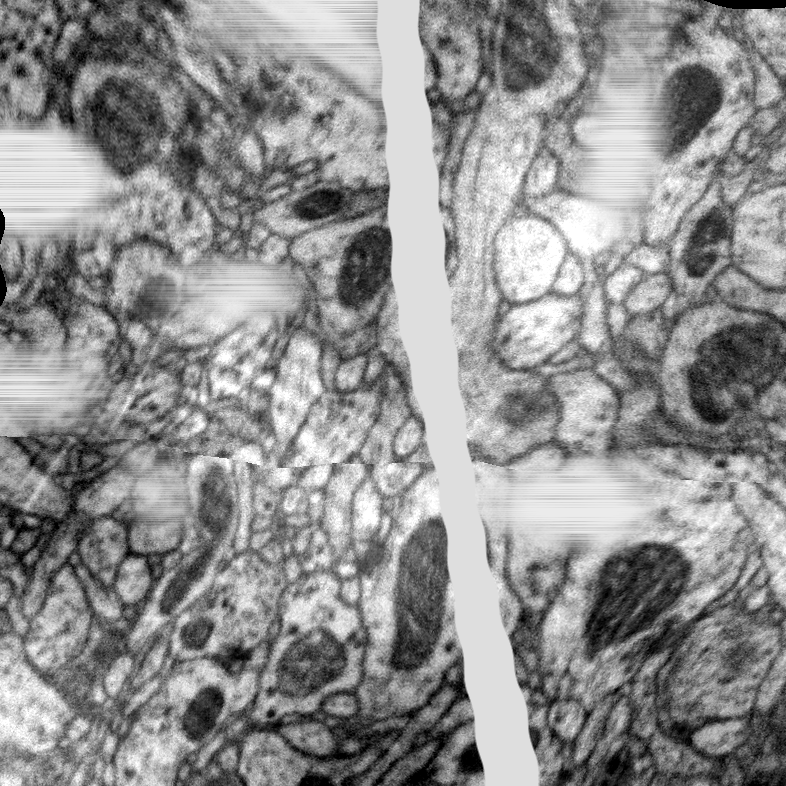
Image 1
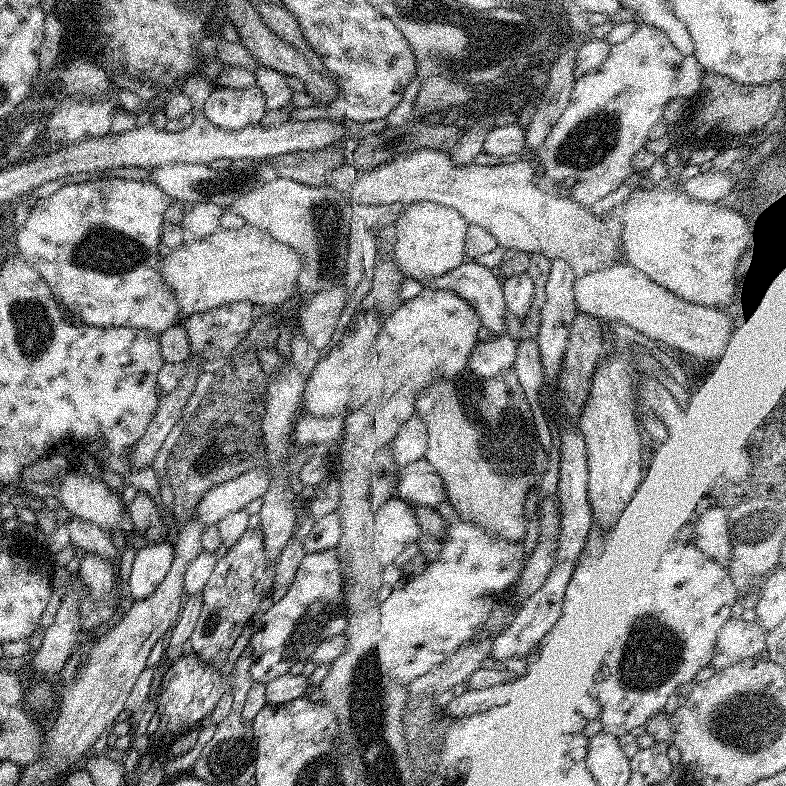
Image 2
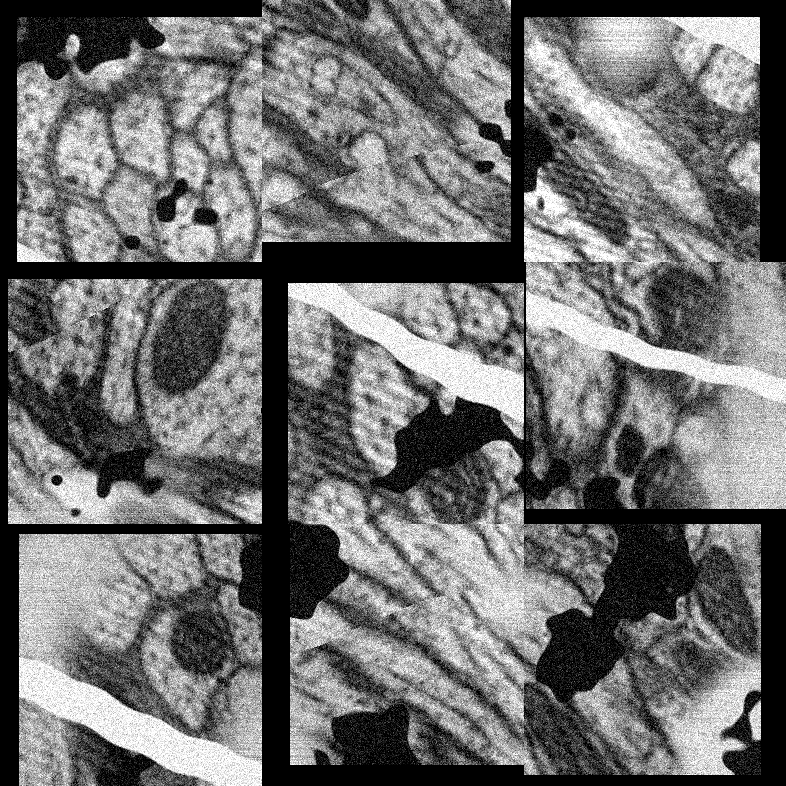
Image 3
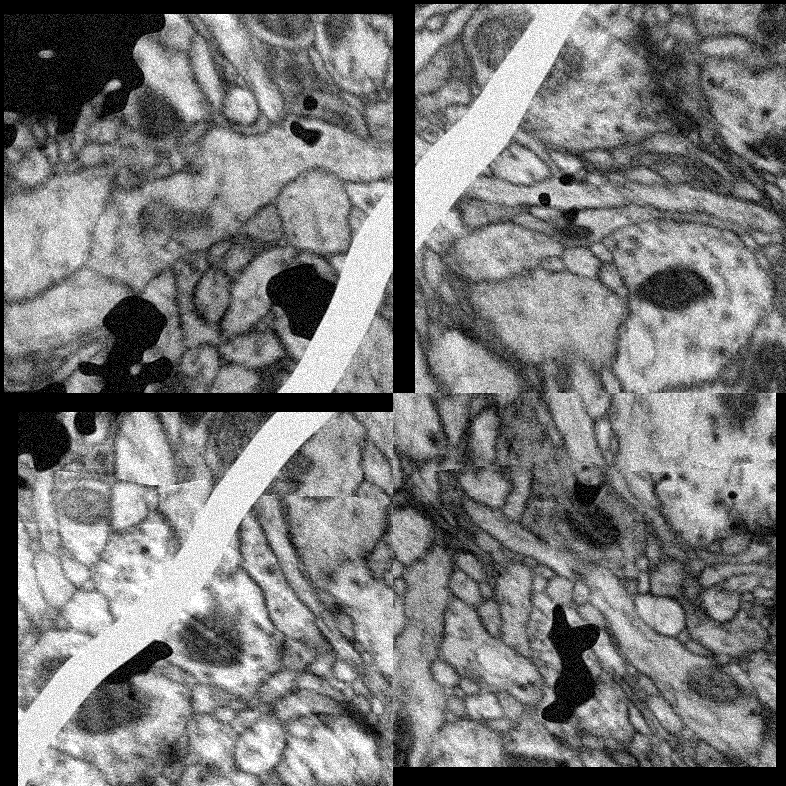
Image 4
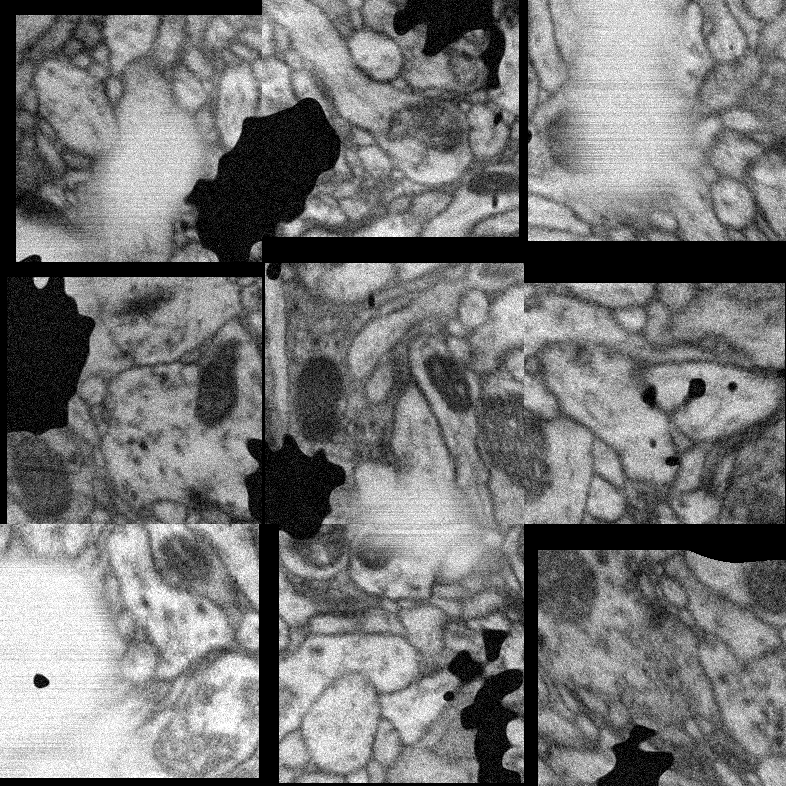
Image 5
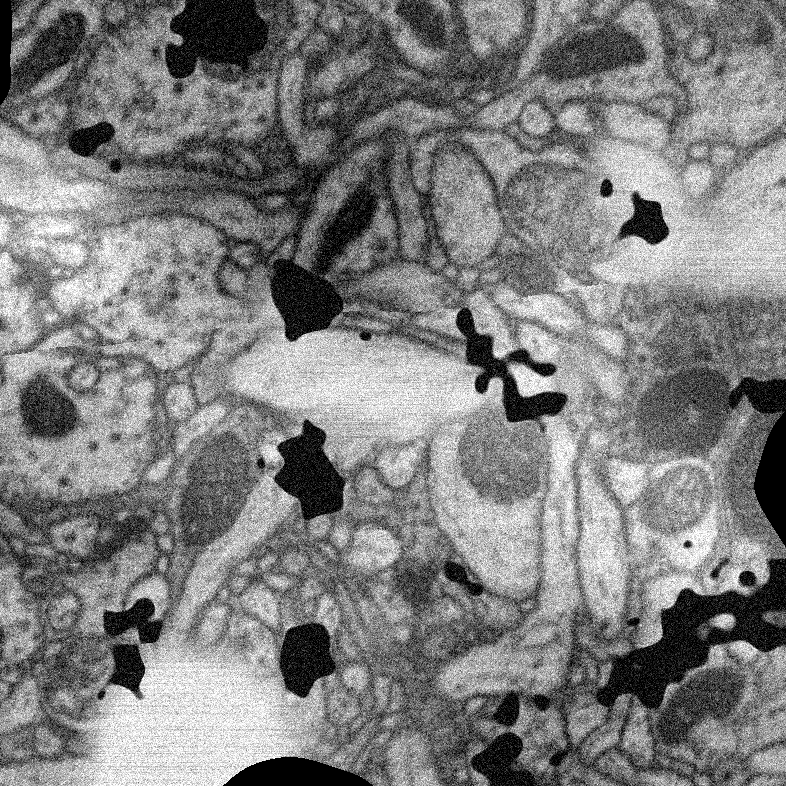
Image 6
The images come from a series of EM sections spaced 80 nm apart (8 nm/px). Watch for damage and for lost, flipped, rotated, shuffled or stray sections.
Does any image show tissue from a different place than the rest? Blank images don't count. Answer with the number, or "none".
3

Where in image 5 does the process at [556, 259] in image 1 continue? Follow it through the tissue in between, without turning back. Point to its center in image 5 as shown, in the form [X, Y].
[339, 726]

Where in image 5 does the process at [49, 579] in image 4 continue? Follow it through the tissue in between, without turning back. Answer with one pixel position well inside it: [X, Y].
[568, 31]

